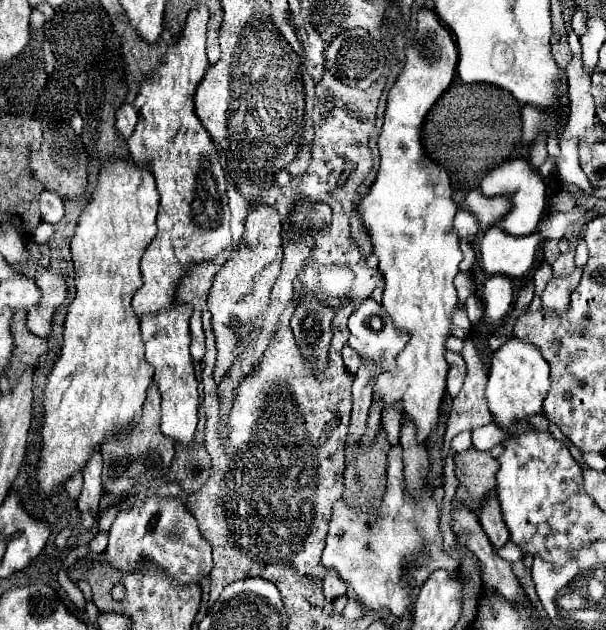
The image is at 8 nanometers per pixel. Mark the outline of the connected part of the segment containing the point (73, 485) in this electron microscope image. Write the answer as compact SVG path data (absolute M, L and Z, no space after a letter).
M74 473L68 481L66 481L66 493L70 499L78 499L80 495L80 489L82 489L82 475L80 473Z

